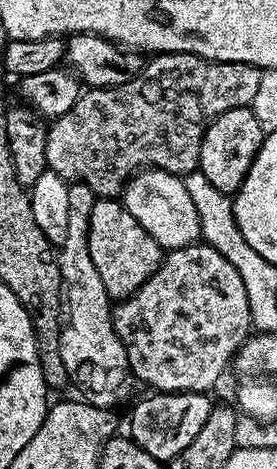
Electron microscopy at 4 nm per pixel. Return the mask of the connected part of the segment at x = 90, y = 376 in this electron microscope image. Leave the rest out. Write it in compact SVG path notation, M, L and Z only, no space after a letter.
M69 184L69 228L63 245L57 250L59 267L65 287L65 325L59 341L61 360L65 360L67 377L80 390L82 397L91 406L111 410L123 394L123 385L131 374L131 365L125 348L115 331L113 302L107 297L101 275L93 268L93 256L89 256L89 216L97 201L88 185Z

